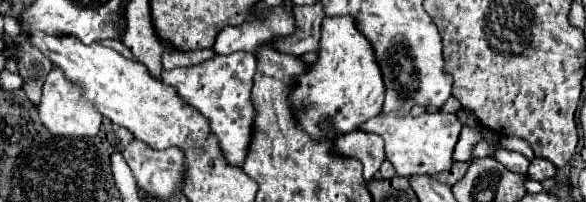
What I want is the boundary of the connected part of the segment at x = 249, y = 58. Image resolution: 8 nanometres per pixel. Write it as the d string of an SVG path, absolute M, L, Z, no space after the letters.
M236 52L230 56L214 56L190 68L174 68L162 72L162 80L174 86L182 100L198 108L210 120L210 128L220 138L220 146L226 160L234 166L240 166L244 162L250 144L252 116L254 116L250 90L254 70L256 70L256 56L252 52Z

